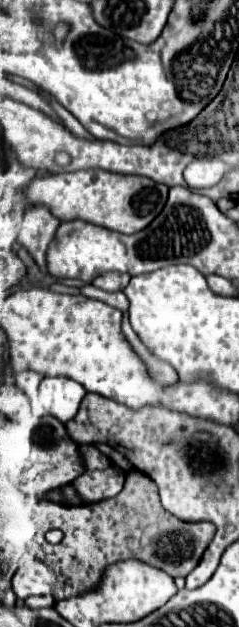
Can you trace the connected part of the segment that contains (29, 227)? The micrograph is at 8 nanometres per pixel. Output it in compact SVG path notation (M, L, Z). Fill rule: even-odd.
M31 205L31 209L25 209L17 241L33 255L41 269L45 269L45 251L53 241L59 223L61 221L45 205Z

